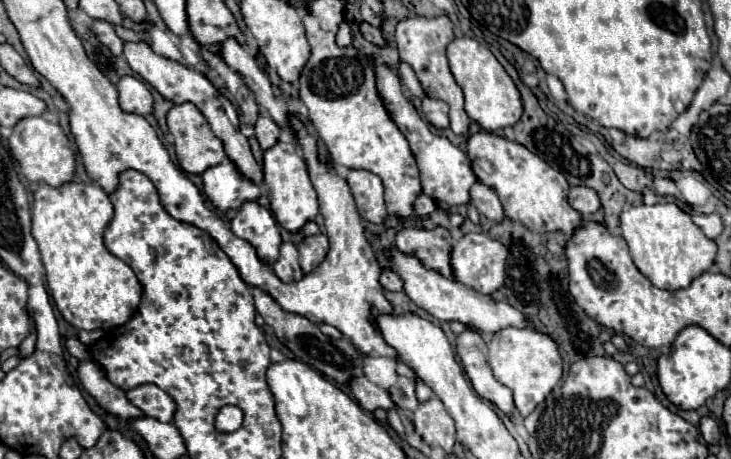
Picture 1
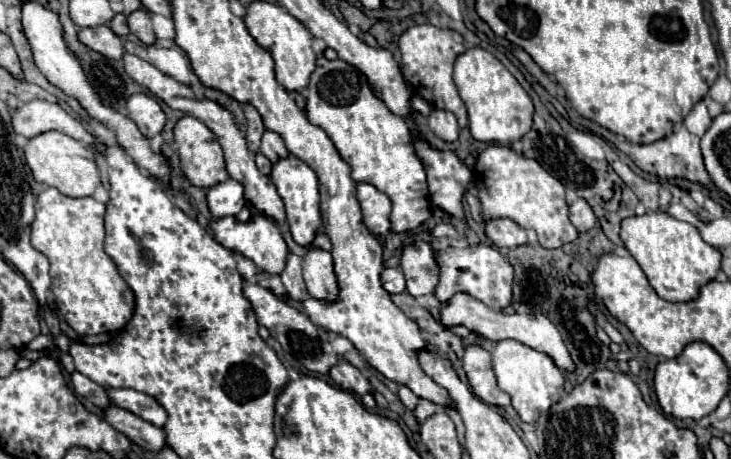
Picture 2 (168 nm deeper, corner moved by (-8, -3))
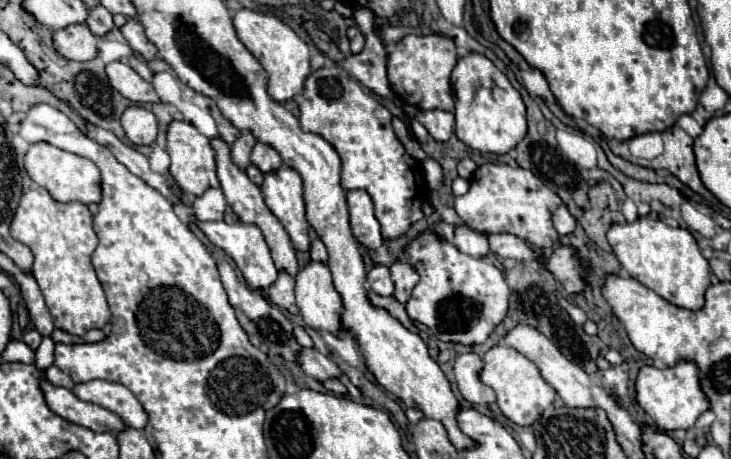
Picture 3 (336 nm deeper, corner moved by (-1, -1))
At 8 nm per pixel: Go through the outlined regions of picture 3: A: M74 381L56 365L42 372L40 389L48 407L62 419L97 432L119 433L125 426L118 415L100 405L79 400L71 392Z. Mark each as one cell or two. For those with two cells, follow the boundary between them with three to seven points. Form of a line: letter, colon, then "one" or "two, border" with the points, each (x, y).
A: two, border (42, 377), (52, 384), (71, 389)

